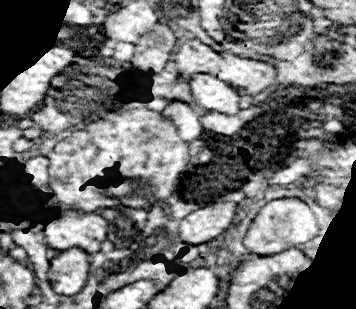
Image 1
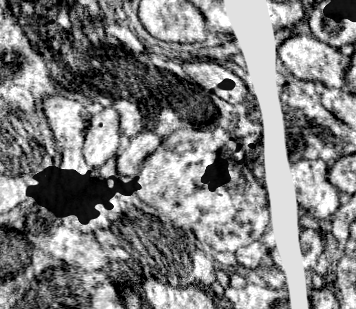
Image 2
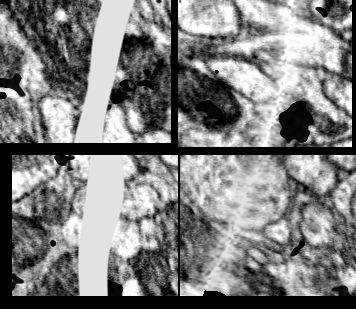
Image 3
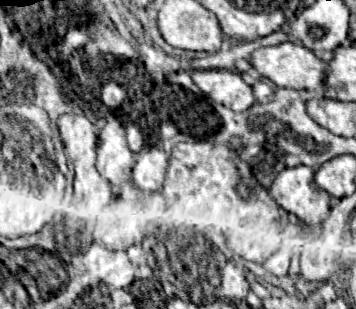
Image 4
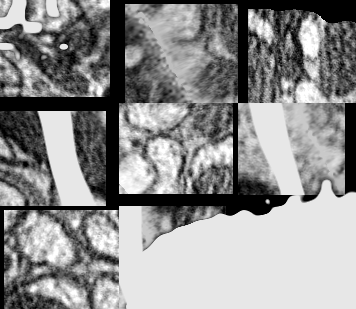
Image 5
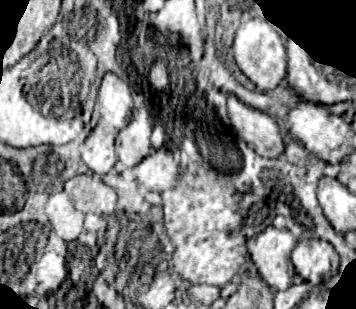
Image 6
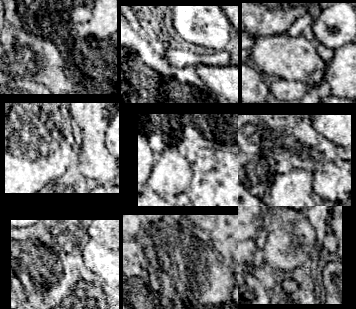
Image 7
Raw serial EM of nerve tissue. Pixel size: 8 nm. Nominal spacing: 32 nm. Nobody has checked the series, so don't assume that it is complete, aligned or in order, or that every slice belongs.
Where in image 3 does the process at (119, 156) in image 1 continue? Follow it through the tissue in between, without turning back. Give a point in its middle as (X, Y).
(225, 175)

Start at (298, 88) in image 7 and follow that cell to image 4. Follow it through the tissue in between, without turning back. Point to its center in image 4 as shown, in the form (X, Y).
(263, 92)

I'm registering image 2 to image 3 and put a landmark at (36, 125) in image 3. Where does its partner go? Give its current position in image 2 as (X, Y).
(42, 127)

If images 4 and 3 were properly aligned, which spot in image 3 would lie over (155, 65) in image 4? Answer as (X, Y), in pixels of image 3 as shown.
(164, 47)

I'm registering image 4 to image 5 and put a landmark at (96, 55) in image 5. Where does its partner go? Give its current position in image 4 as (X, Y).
(245, 158)

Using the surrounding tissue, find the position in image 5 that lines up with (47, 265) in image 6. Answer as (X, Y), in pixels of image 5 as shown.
(313, 40)

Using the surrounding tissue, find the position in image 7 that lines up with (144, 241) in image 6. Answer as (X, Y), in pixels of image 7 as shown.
(181, 242)

